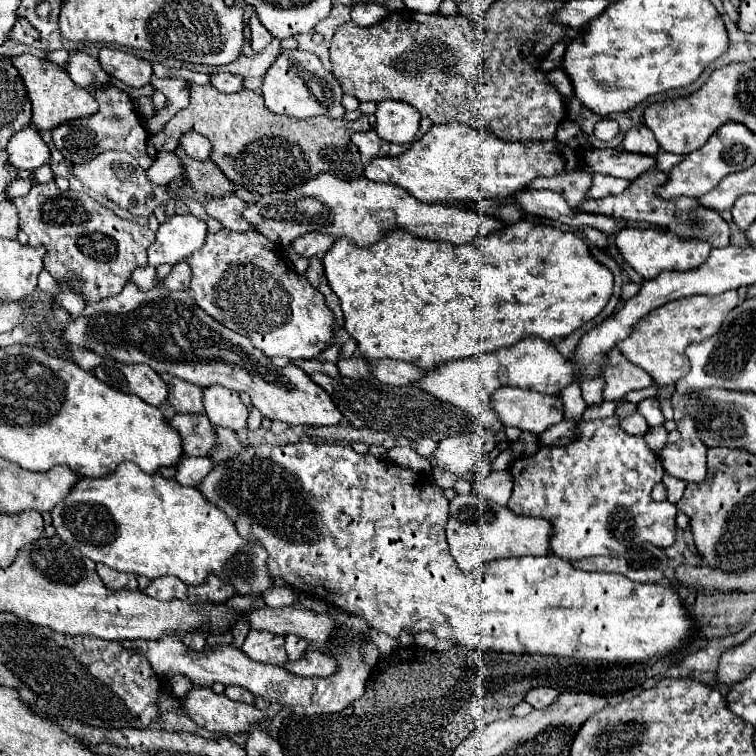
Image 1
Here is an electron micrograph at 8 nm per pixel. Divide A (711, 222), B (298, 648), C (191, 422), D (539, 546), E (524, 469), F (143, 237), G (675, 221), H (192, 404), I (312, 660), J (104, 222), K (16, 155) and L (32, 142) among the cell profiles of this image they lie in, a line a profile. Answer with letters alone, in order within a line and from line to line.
A G
B
C
D
E
F J
H
I
K L

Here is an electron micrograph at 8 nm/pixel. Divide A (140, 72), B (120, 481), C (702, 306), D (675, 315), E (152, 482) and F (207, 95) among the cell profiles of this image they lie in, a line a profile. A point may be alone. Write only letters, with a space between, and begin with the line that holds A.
A
B E
C D
F

